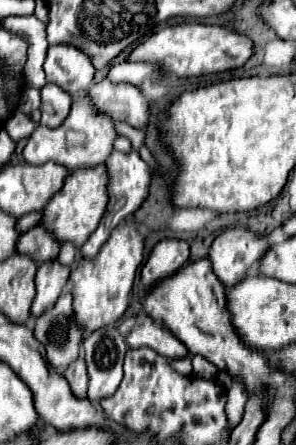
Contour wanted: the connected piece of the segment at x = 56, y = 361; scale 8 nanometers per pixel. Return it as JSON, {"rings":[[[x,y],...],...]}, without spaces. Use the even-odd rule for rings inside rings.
{"rings":[[[63,293],[55,307],[45,311],[35,321],[35,337],[47,349],[47,359],[53,367],[63,371],[71,361],[79,355],[79,343],[83,331],[75,327],[73,309],[71,309],[71,293]]]}

